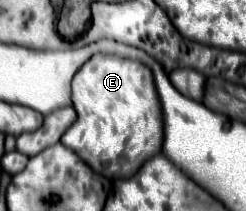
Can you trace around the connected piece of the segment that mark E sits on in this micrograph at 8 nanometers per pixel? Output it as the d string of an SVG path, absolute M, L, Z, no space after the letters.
M93 55L73 79L73 107L77 121L61 143L75 151L95 173L109 179L129 179L143 161L163 147L163 111L153 73L139 61L115 55Z

